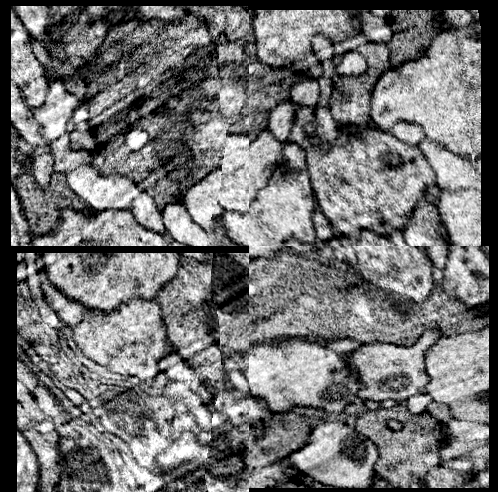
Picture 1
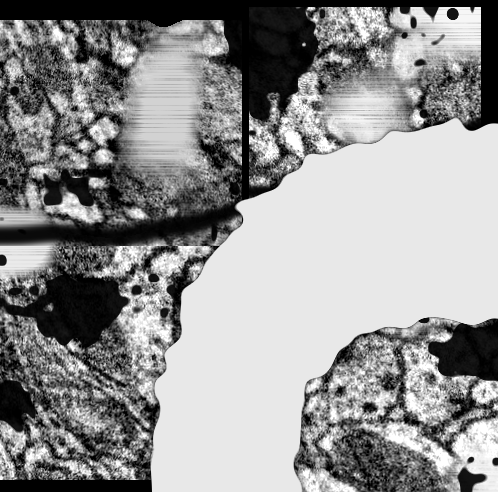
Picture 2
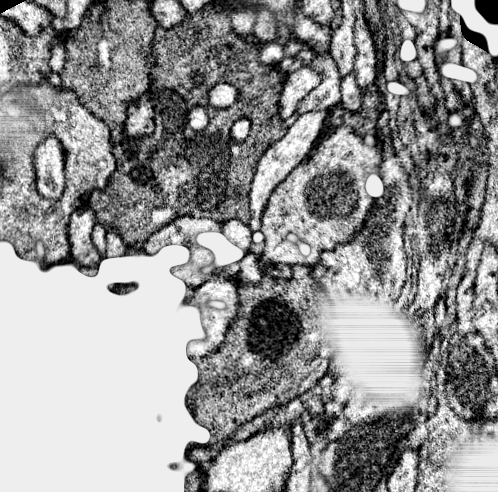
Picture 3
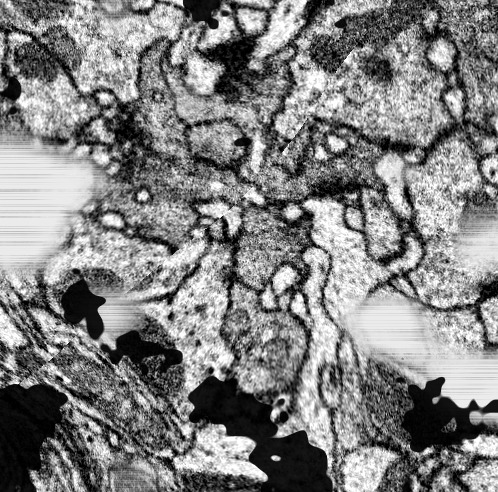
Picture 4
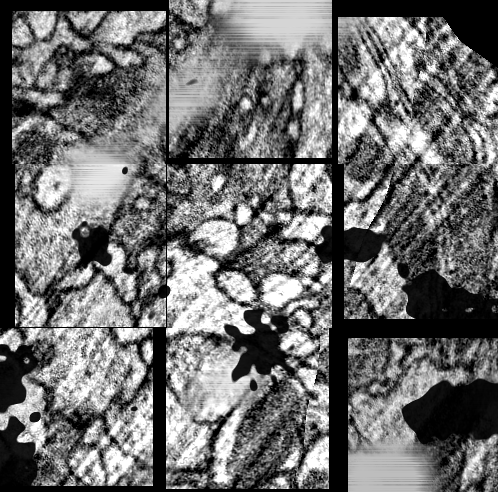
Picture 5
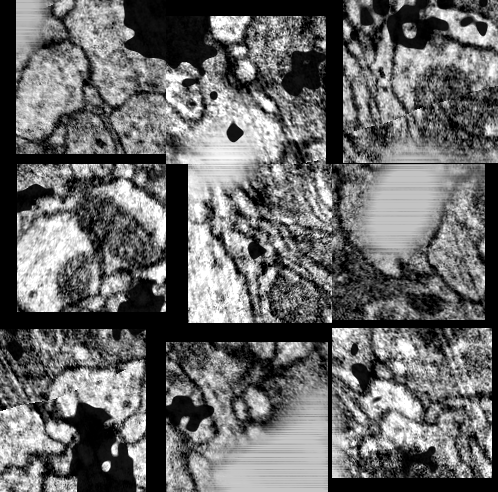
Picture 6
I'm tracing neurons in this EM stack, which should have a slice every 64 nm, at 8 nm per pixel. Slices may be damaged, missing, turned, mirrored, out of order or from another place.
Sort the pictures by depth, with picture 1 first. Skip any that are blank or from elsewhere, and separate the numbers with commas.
1, 3, 6, 2, 5, 4

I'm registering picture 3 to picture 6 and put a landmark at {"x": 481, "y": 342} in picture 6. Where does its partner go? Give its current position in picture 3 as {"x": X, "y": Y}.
{"x": 238, "y": 364}

